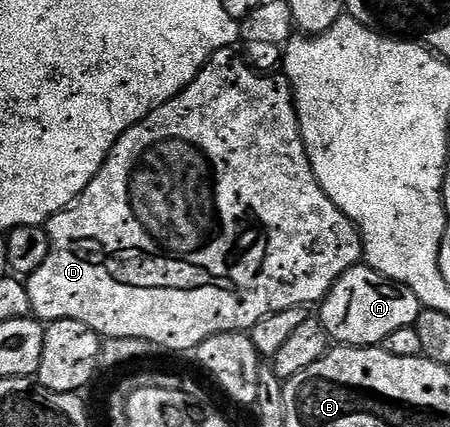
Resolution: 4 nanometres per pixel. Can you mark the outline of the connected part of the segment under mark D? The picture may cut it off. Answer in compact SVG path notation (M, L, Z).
M224 47L221 51L216 51L210 57L209 62L205 64L205 68L193 78L192 83L185 90L181 91L171 101L167 101L159 109L155 109L143 122L137 123L131 129L127 129L127 133L123 133L123 137L119 137L119 141L113 146L111 153L105 159L105 164L101 166L99 173L95 173L95 177L89 182L87 189L79 196L76 203L66 207L58 215L49 218L47 230L49 240L51 240L51 249L47 253L47 261L43 261L43 265L39 265L39 269L35 269L35 273L28 276L27 279L29 296L31 297L31 312L42 323L48 325L64 319L67 321L83 321L83 325L95 329L95 333L105 339L139 337L164 347L166 352L169 353L173 353L173 351L192 352L200 343L207 341L207 337L212 335L227 333L228 331L244 331L247 333L255 324L263 321L263 317L267 317L271 313L279 313L283 309L295 309L296 307L309 307L310 305L320 304L321 300L327 297L330 289L339 281L339 277L343 277L343 273L347 273L352 267L356 267L362 262L361 234L357 231L357 226L337 208L335 201L331 201L331 197L327 197L327 193L323 193L323 189L311 169L311 161L307 157L307 149L303 145L303 137L297 120L297 104L294 92L289 92L289 87L283 80L271 79L275 77L266 77L264 74L258 73L240 54L237 56L235 52L236 50L233 47Z

